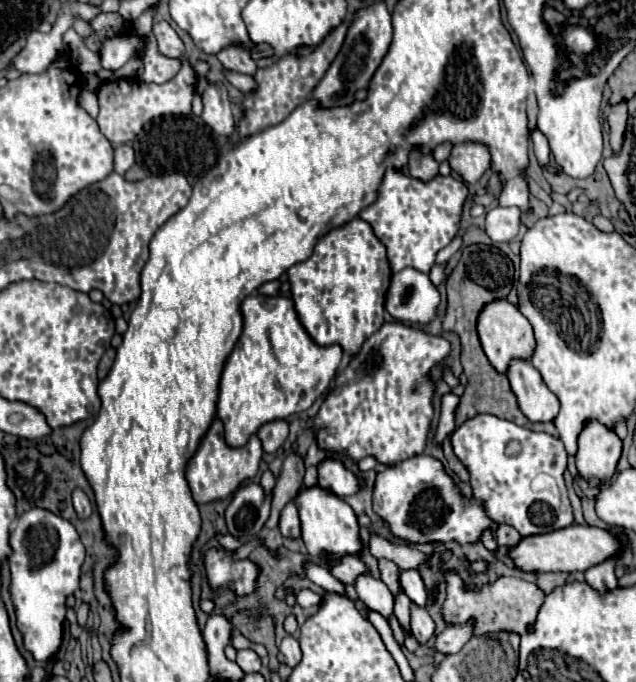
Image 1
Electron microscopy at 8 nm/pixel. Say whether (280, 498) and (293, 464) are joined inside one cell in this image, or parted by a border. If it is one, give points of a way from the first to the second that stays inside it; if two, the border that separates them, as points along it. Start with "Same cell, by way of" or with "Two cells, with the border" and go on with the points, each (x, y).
Same cell, by way of (292, 481)

